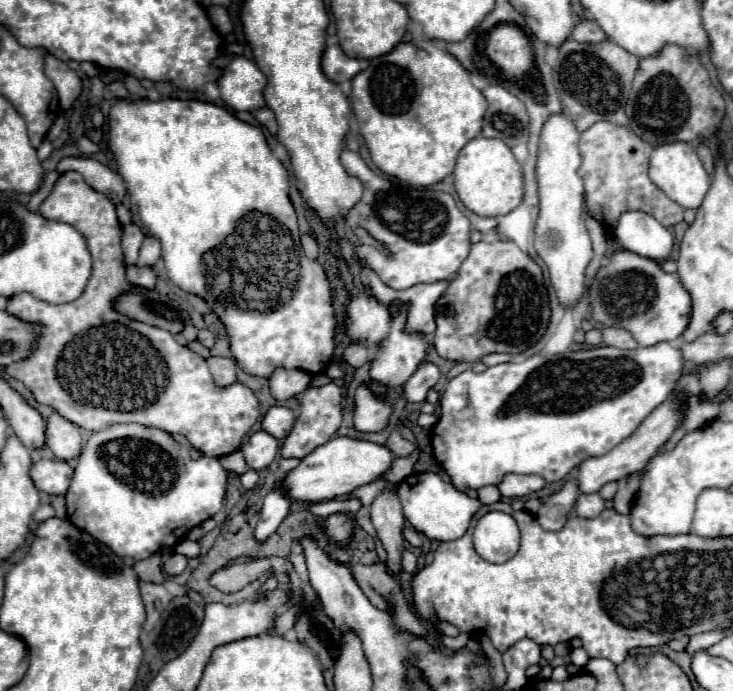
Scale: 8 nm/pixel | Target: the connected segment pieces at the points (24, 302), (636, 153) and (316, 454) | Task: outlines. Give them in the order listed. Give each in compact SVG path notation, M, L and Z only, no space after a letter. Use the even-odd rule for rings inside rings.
M68 171L60 175L54 191L40 205L38 211L46 219L56 219L76 227L88 239L88 247L92 251L92 261L94 261L92 277L88 281L84 295L72 303L50 305L50 303L34 299L28 293L20 293L10 299L6 307L10 315L16 315L28 323L40 323L44 331L42 331L42 339L38 343L36 355L32 355L32 359L26 359L24 363L12 363L12 367L6 367L6 371L20 381L24 379L22 383L34 393L36 401L60 411L60 415L80 425L82 429L104 431L114 423L140 423L140 425L156 427L168 433L180 433L198 451L202 451L208 457L222 457L236 451L244 435L252 429L252 425L258 419L258 399L252 393L252 389L242 383L236 383L222 391L216 389L212 375L208 371L206 359L202 359L188 347L182 347L172 333L128 319L126 315L120 315L114 309L116 299L124 291L130 291L134 287L126 279L124 255L120 249L122 227L116 219L114 203L106 195L92 191L92 187L86 185L80 173ZM210 393L220 393L220 407L212 405L214 395Z
M594 123L580 137L580 155L580 175L586 187L586 207L602 223L606 233L612 231L620 211L644 211L664 223L664 227L672 227L682 221L684 209L678 203L672 203L672 199L668 199L664 191L652 185L648 177L650 147L642 139L636 139L628 127Z
M334 437L326 445L306 455L302 463L286 475L284 487L288 495L292 495L292 499L296 501L326 501L338 495L348 495L362 485L378 481L382 475L390 471L392 463L394 453L384 445L350 437Z

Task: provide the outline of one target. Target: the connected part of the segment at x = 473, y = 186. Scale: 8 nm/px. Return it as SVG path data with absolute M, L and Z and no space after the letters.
M482 135L462 147L454 169L454 187L468 211L480 217L498 217L524 203L524 167L516 163L512 149L500 139L484 139Z

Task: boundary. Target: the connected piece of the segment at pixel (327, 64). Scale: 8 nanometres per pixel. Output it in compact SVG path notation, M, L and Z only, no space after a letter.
M328 45L322 55L322 69L326 77L334 83L344 83L352 79L364 67L368 67L366 59L352 59L338 45Z

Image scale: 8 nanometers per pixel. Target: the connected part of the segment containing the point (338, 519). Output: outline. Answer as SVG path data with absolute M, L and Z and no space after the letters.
M338 513L338 515L330 515L326 519L326 535L336 541L336 543L348 543L352 533L352 521L350 517Z

